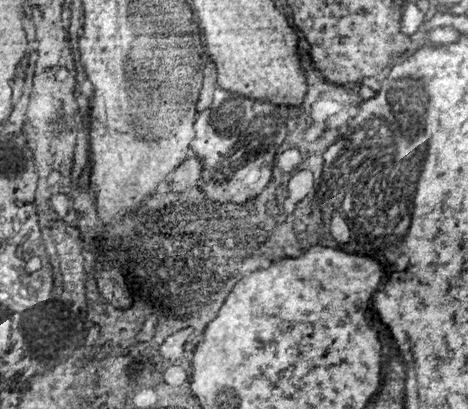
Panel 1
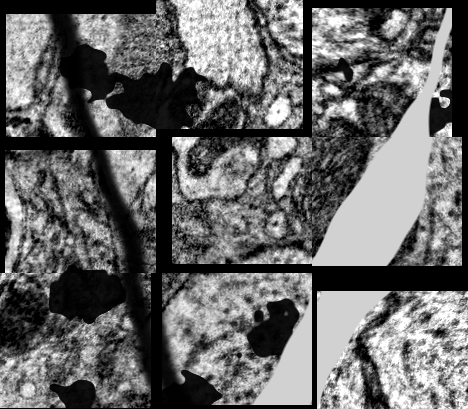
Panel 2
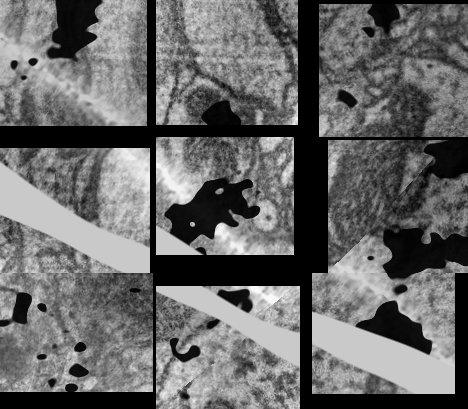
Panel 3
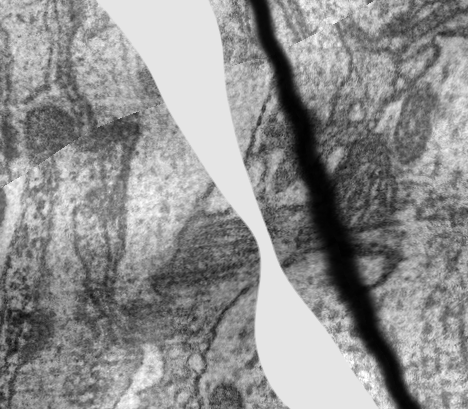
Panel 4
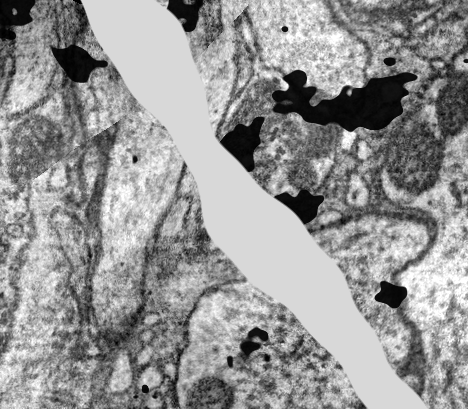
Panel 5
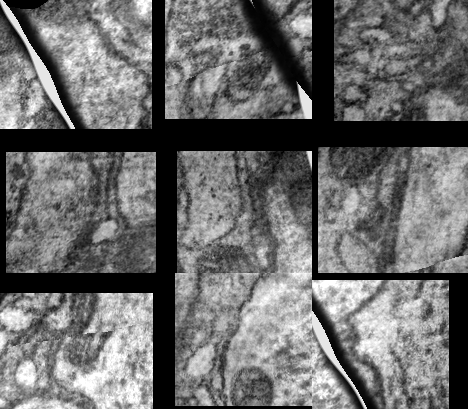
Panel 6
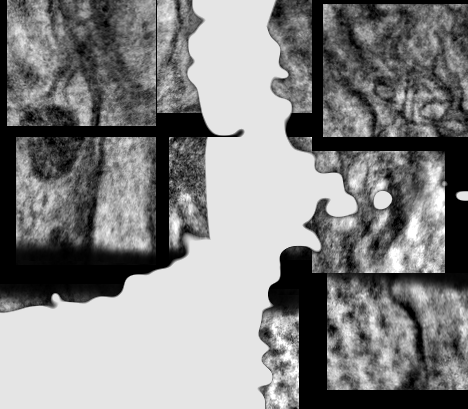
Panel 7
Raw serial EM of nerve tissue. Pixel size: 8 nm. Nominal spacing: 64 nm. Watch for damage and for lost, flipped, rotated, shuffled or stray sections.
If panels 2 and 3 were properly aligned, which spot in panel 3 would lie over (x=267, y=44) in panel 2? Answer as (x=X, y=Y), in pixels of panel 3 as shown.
(x=290, y=51)

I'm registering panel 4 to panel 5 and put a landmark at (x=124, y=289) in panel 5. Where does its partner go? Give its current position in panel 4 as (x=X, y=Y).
(x=152, y=284)

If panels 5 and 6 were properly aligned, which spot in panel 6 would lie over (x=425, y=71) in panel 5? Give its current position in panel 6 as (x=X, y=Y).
(x=391, y=90)

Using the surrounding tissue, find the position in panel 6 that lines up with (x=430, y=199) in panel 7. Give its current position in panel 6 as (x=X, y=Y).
(x=104, y=312)

